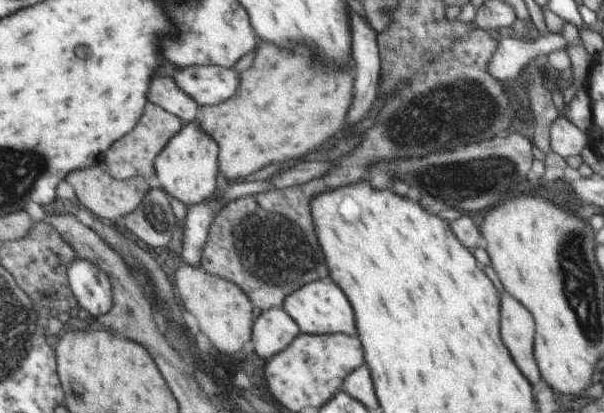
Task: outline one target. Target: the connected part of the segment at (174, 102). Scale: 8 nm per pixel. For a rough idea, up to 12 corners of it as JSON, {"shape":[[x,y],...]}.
{"shape":[[155,77],[147,99],[181,121],[199,118],[198,103],[171,77]]}

